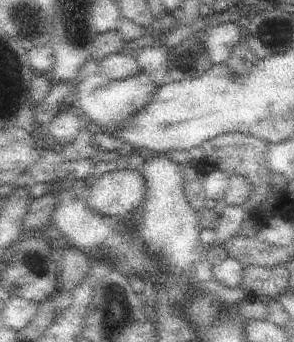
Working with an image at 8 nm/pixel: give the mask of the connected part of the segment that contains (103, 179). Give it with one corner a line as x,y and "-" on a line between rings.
130,166
126,170
114,170
114,172
104,172
98,176
98,180
92,182
90,194
88,194
88,206
106,218
124,218
130,212
134,212
140,202
146,198
146,180
140,170
132,170

